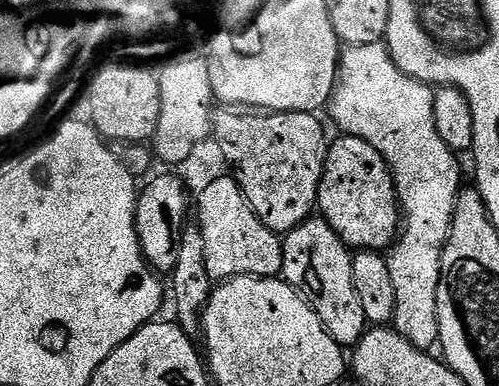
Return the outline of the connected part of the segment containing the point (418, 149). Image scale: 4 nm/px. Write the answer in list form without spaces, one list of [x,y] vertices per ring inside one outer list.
[[[384,43],[367,46],[349,46],[342,51],[337,89],[327,105],[327,112],[333,115],[340,131],[347,136],[363,138],[382,158],[389,163],[389,170],[397,182],[397,197],[403,213],[403,227],[399,239],[394,243],[387,259],[391,270],[391,280],[395,282],[397,298],[396,331],[407,342],[422,350],[433,350],[441,339],[437,306],[439,293],[443,288],[441,278],[441,255],[449,242],[449,231],[457,205],[457,195],[461,192],[461,164],[458,153],[452,152],[439,136],[435,128],[435,92],[430,85],[415,78],[405,76],[391,58]]]

